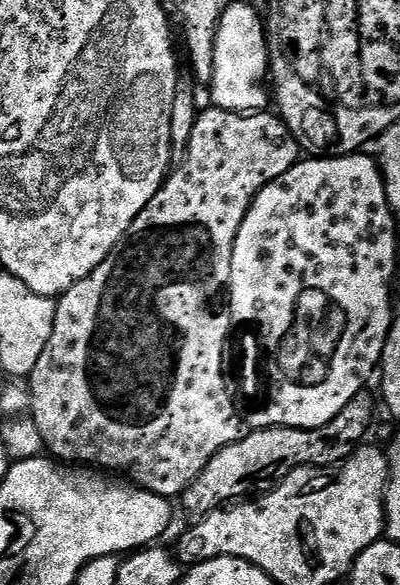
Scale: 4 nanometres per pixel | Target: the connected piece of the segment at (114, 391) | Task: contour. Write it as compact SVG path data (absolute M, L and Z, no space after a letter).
M214 107L204 108L193 123L193 135L189 141L183 161L168 176L163 188L149 199L149 203L137 215L129 231L112 249L111 254L87 276L84 281L67 290L58 298L55 306L53 335L37 359L29 378L31 408L29 416L41 431L43 448L52 458L63 463L78 463L84 467L94 467L99 471L110 471L130 479L140 489L148 489L168 499L182 495L197 479L211 459L225 447L237 443L245 436L243 417L237 411L235 401L227 390L225 358L229 353L229 338L233 333L231 324L231 272L233 271L233 243L237 231L254 203L256 195L273 179L285 175L300 160L301 150L297 139L289 131L282 117L271 111L257 113L234 113Z

